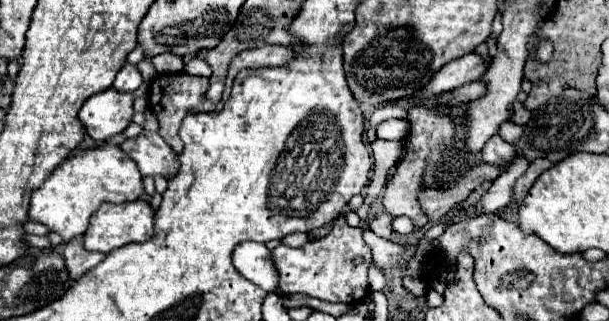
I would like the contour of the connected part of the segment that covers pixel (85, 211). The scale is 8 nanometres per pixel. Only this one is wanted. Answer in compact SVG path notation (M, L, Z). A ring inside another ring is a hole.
M98 145L98 149L76 151L52 171L42 187L32 193L28 217L34 223L46 225L64 241L70 241L86 233L88 219L100 207L100 203L126 203L140 199L142 193L142 175L132 159L126 157L116 145Z

